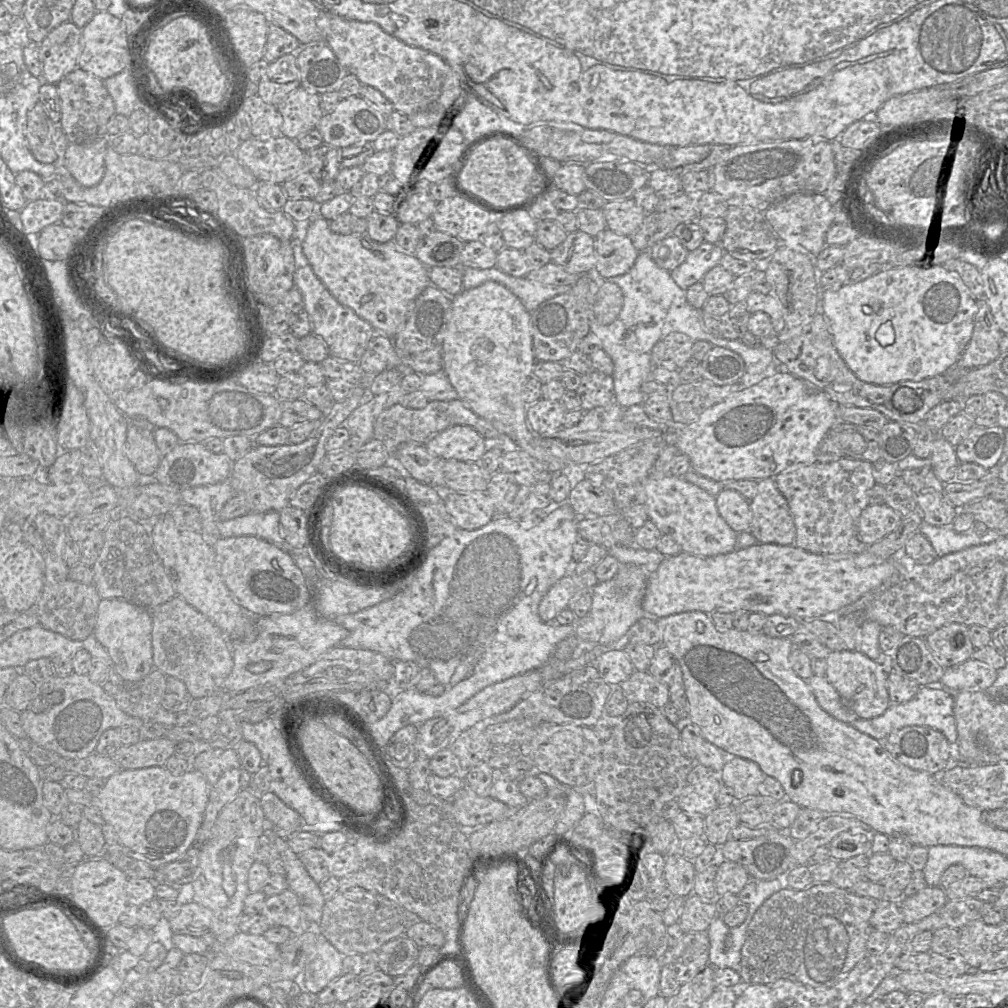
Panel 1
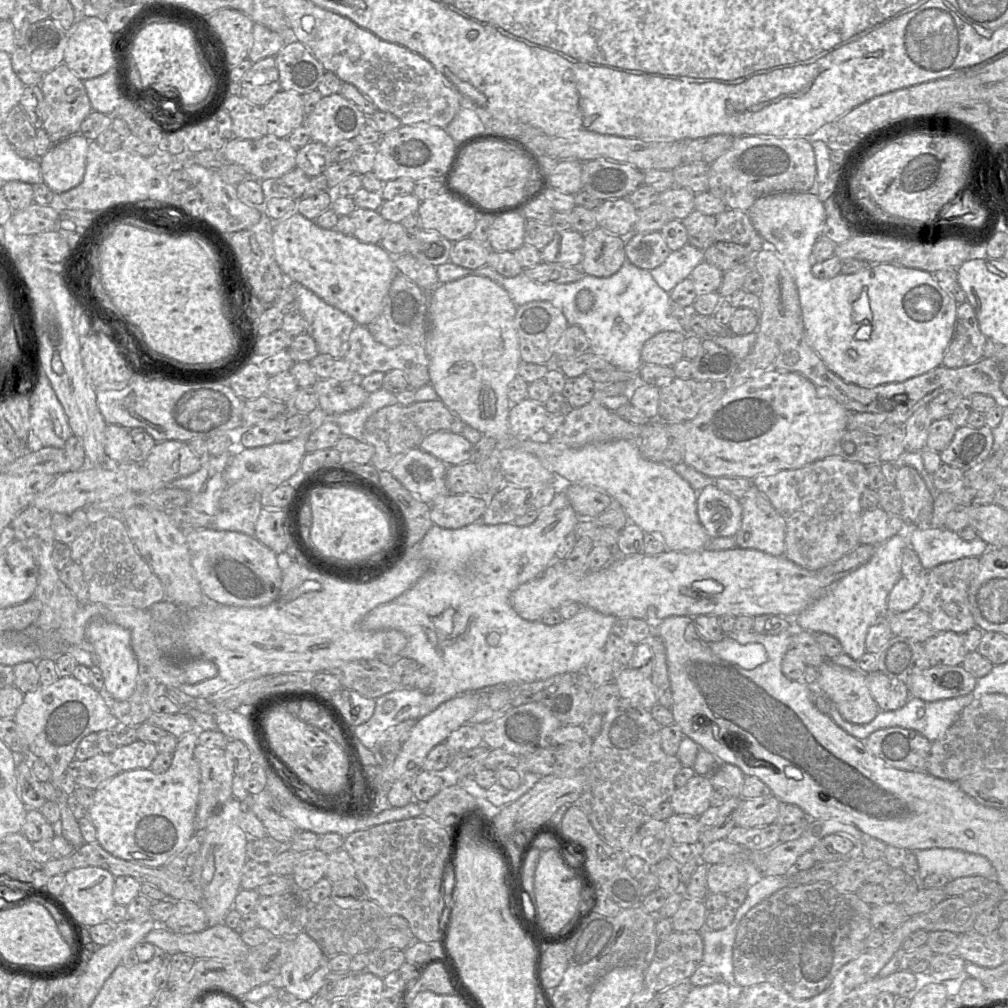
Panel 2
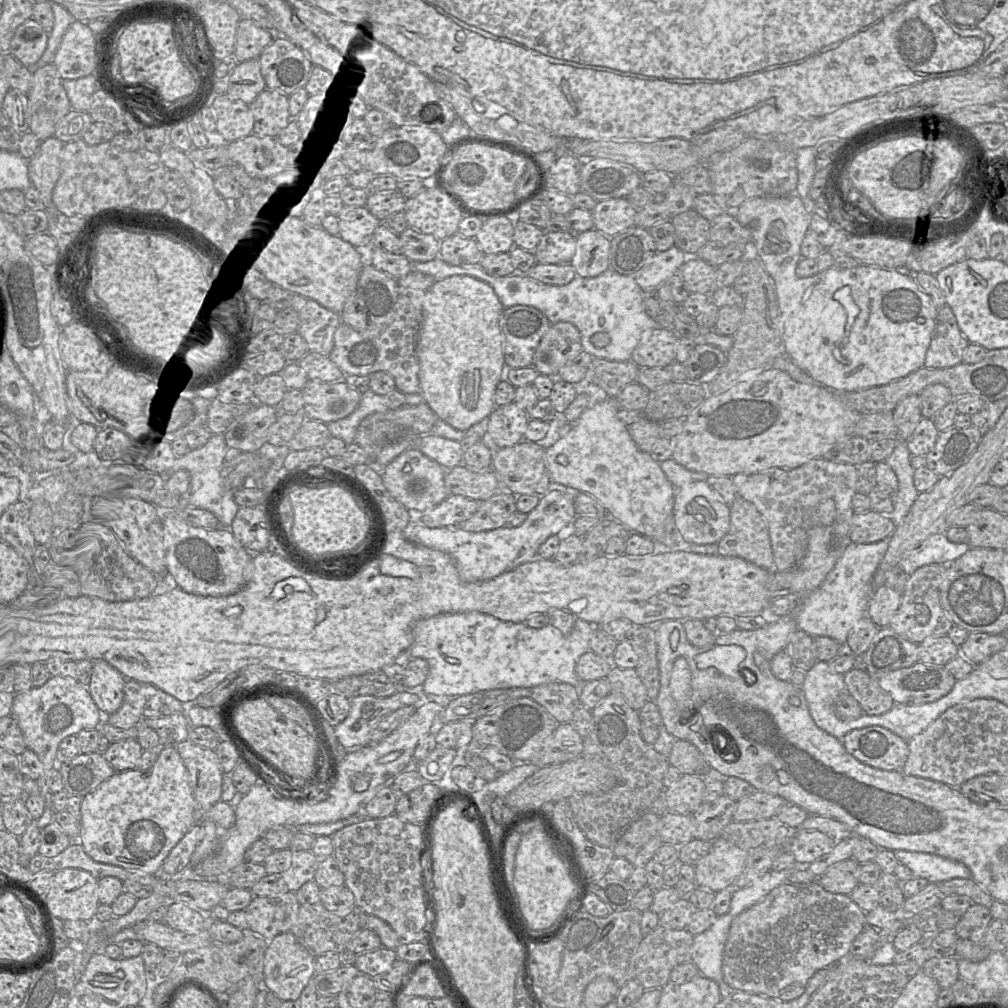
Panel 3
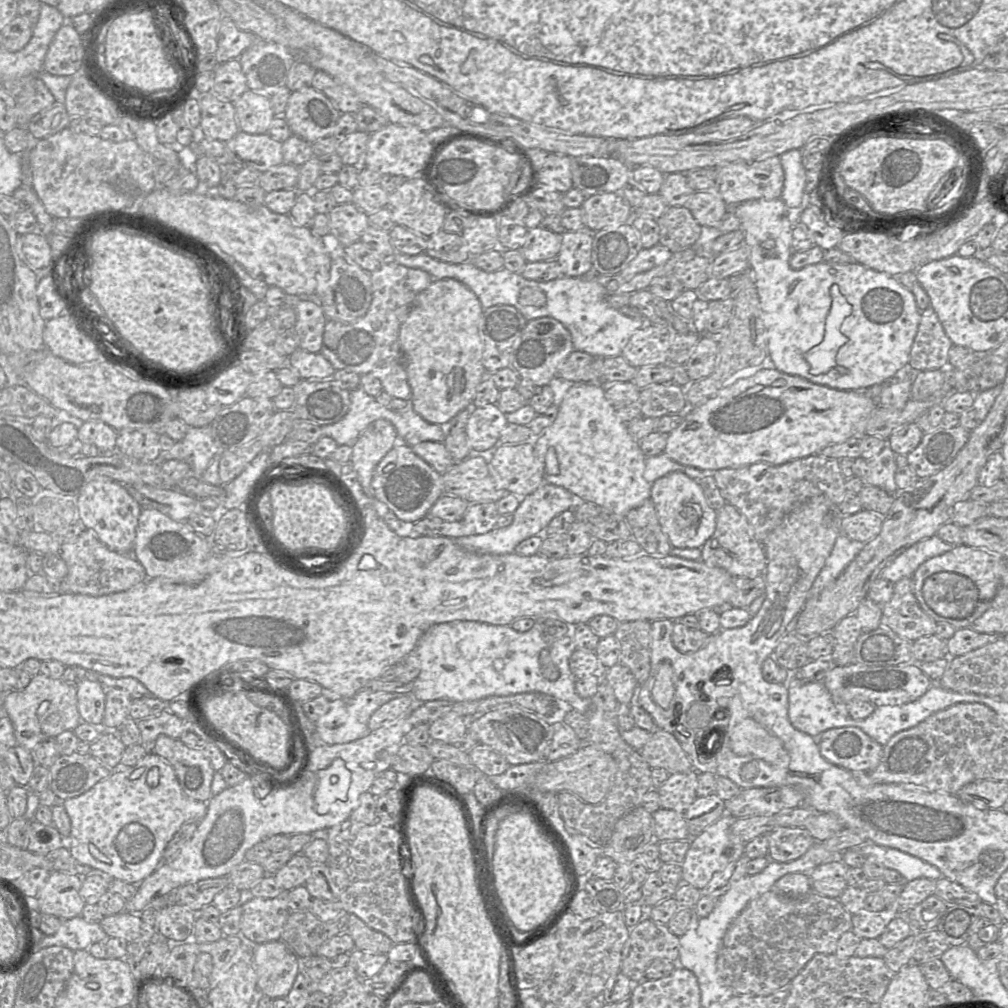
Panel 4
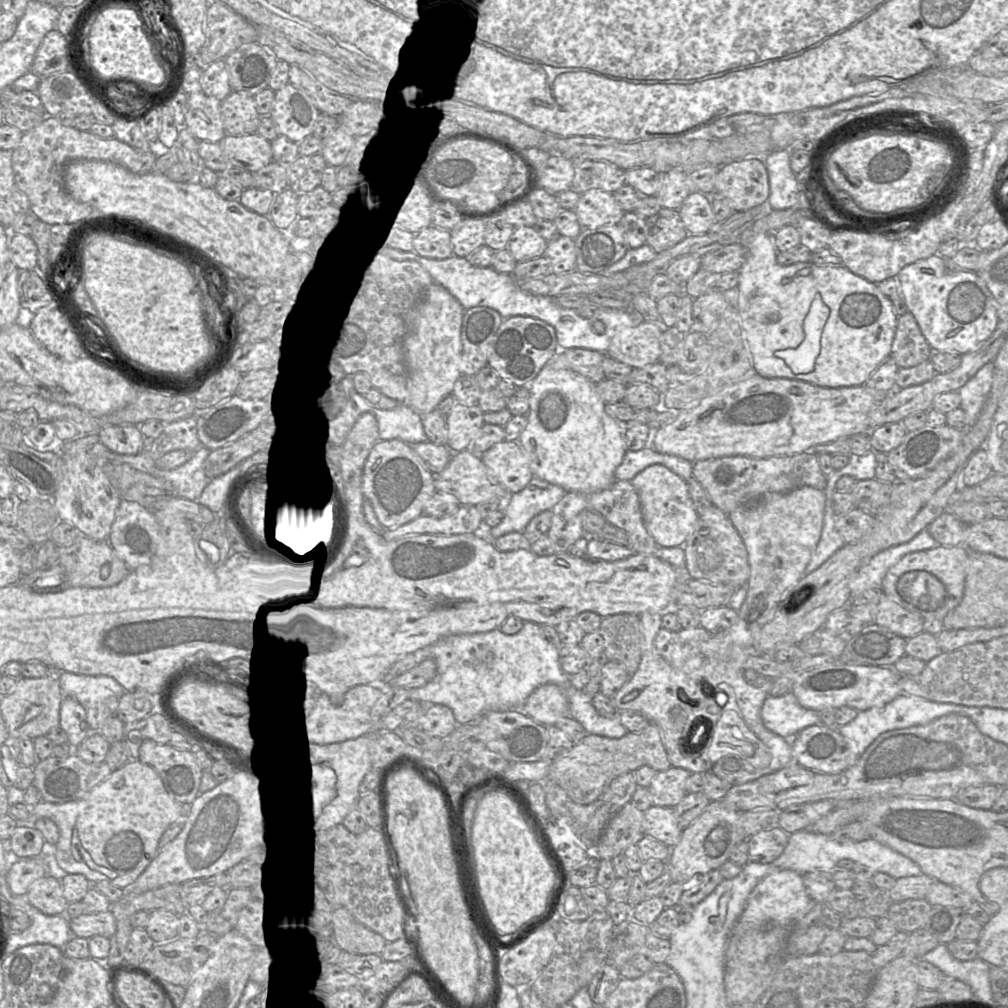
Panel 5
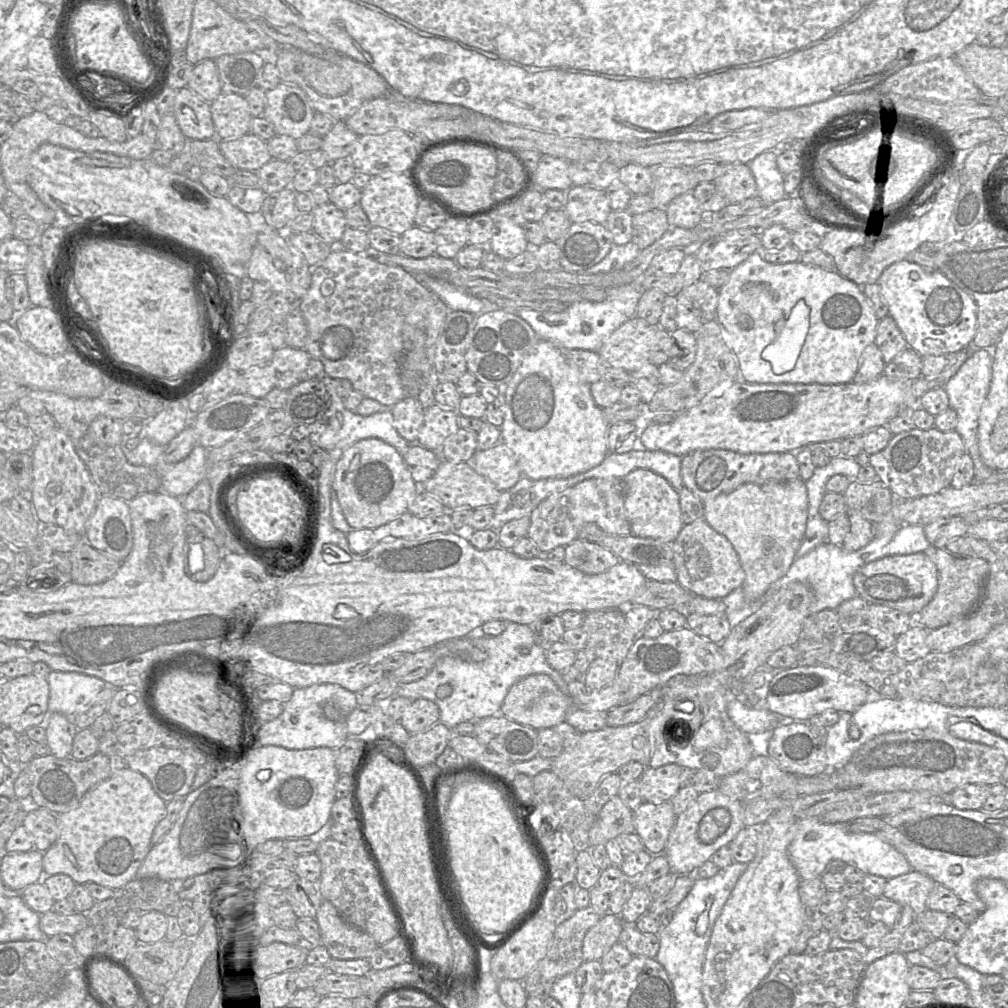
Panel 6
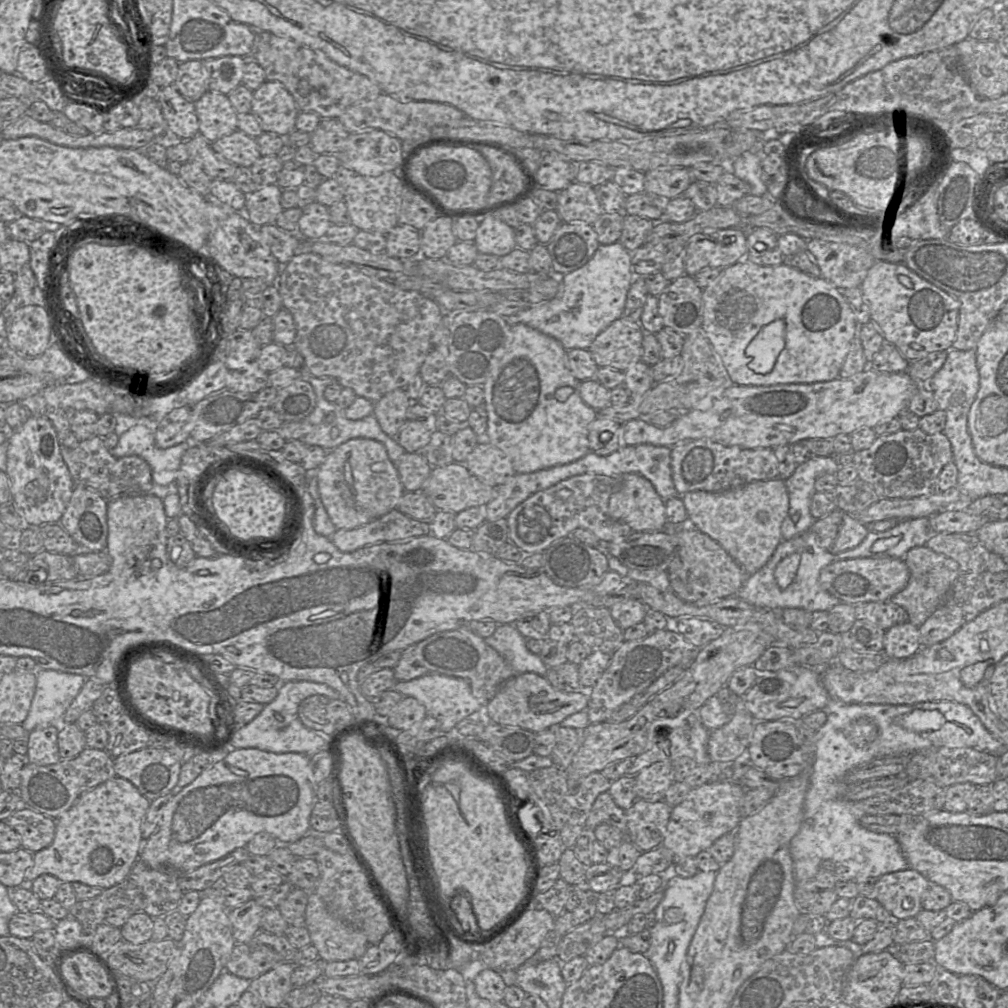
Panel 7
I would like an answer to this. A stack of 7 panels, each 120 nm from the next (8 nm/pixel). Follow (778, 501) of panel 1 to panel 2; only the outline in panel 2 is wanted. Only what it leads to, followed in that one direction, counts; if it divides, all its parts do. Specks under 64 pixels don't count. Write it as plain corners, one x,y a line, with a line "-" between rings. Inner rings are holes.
752,485
740,499
741,526
734,535
736,547
784,555
786,523
769,499

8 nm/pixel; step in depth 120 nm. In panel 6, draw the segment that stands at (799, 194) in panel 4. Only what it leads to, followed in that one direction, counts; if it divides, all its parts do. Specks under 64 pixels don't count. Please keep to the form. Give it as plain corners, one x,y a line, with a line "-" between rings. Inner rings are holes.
766,151
748,163
755,180
757,197
765,204
787,197
784,190
784,175
777,168
776,157
773,151

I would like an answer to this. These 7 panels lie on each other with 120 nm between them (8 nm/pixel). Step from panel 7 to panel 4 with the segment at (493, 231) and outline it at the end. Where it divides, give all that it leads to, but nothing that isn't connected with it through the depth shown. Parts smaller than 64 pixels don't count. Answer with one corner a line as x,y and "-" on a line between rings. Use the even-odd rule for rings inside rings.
535,227
528,230
526,242
520,251
527,262
555,260
559,254
561,244
562,234
541,227

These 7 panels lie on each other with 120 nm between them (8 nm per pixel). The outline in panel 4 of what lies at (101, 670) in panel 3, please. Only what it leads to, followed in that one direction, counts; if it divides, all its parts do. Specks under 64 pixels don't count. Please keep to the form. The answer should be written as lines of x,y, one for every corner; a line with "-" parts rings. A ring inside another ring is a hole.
81,680
76,683
77,706
82,722
101,724
106,697
100,683
91,680

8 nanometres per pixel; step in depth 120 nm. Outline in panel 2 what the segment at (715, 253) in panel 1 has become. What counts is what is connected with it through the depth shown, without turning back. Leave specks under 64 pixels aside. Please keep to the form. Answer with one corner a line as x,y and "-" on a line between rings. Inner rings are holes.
690,244
672,251
666,260
650,272
657,284
670,292
679,282
689,278
693,269
704,261
704,251

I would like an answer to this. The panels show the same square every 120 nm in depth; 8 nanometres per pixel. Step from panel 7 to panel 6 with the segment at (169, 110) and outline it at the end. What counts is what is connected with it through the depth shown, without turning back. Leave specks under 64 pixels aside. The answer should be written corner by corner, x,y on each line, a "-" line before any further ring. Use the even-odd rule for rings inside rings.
188,86
177,91
173,115
188,140
216,138
210,102

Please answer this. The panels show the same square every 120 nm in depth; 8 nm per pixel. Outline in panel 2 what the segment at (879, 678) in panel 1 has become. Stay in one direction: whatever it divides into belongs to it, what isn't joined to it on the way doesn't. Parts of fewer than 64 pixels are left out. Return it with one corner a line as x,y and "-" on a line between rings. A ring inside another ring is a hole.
830,659
818,668
816,684
840,715
853,724
867,724
879,713
861,671
839,666

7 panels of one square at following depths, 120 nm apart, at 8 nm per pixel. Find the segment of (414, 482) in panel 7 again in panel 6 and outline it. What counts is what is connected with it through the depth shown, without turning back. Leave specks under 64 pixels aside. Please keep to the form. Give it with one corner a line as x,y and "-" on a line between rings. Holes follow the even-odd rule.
412,444
403,459
412,479
418,485
428,481
443,462
438,453
419,444

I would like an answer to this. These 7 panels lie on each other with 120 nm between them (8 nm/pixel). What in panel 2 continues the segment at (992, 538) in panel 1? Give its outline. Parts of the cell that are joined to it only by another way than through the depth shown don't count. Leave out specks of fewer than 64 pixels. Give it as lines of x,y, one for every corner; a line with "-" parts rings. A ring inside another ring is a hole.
914,527
908,530
908,545
916,552
925,570
930,570
939,564
962,558
979,558
990,547
979,537
971,541
965,541
958,533
945,527

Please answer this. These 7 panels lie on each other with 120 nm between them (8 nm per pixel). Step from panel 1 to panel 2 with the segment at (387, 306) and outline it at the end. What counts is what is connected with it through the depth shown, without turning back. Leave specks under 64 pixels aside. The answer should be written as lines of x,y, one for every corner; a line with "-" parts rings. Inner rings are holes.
295,212
273,224
275,260
291,283
299,283
327,304
349,315
357,325
367,326
381,313
393,278
398,274
390,255
380,244
368,244
334,229
323,229
314,220

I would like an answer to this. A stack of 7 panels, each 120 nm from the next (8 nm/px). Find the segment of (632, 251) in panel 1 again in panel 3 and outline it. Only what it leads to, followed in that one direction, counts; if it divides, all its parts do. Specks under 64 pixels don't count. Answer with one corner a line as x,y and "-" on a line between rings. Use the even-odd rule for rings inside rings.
595,228
575,234
576,248
570,264
577,276
594,277
608,270
611,237

